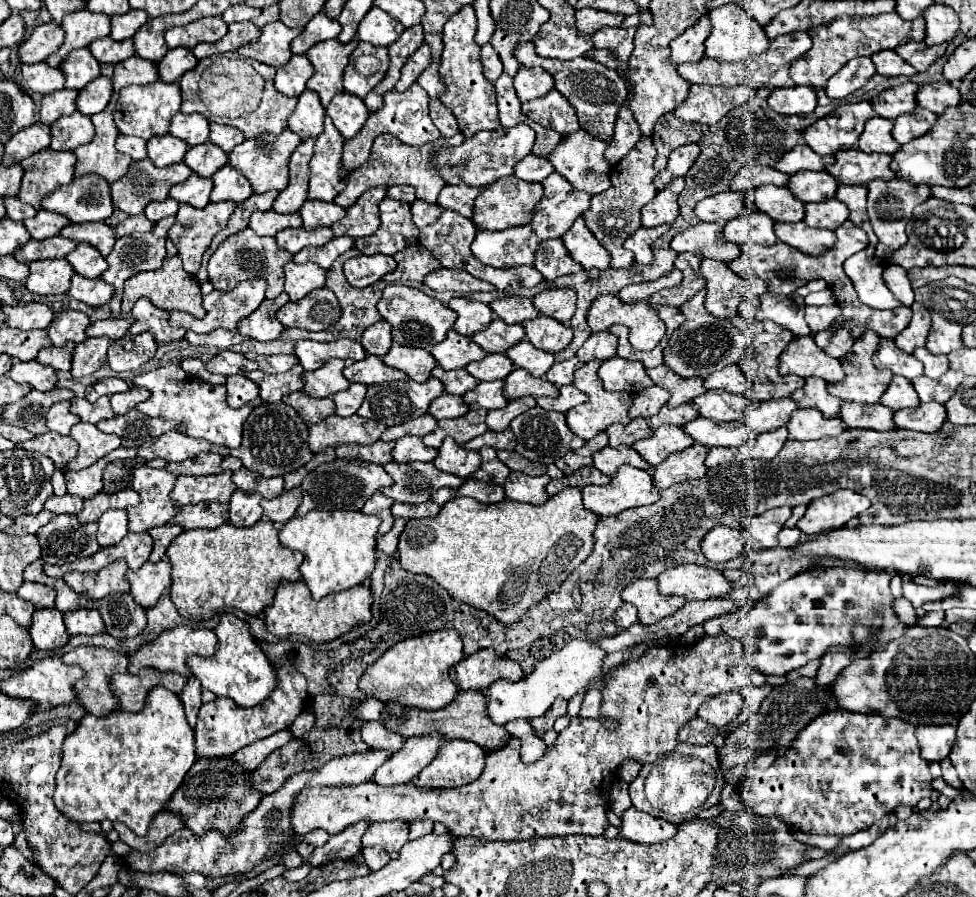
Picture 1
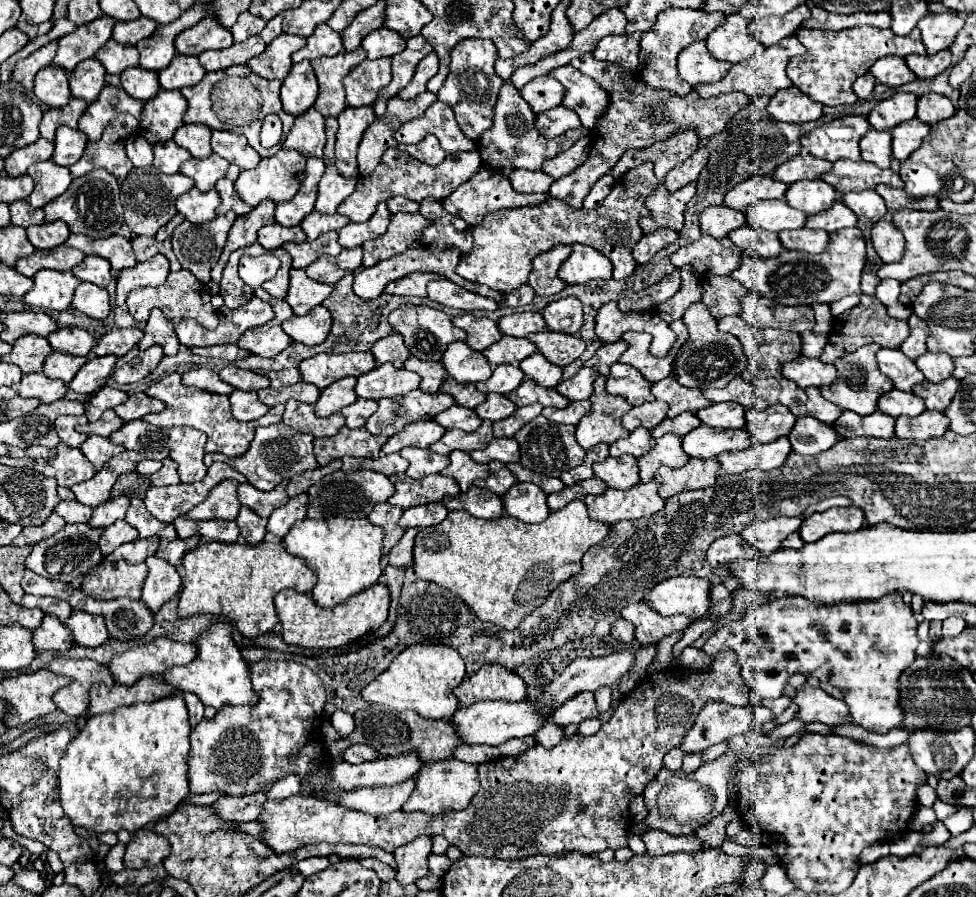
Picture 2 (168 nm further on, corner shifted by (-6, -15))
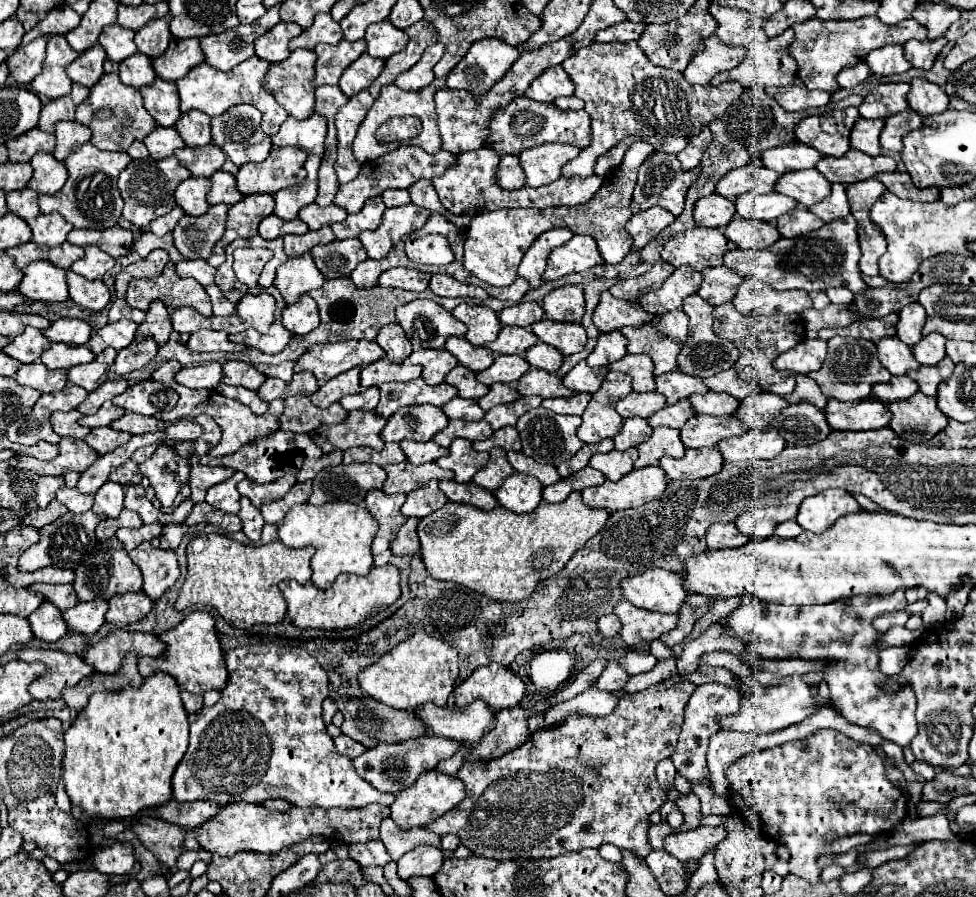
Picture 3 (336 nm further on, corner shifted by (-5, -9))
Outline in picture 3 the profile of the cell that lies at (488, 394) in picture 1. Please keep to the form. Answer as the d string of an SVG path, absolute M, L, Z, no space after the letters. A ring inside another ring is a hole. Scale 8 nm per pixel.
M497 383L497 385L491 385L491 387L489 387L489 393L479 399L479 405L481 405L485 411L489 411L491 407L495 407L495 405L499 405L499 403L511 403L511 401L515 401L517 397L519 397L519 393L517 393L511 385L501 385L501 383Z

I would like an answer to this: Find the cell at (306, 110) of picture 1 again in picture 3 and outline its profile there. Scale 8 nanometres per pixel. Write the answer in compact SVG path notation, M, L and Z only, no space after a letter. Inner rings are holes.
M313 113L309 119L303 119L303 121L287 117L287 121L281 125L279 133L275 133L271 139L273 139L275 147L291 145L291 147L299 147L305 153L323 155L325 133L327 133L327 125L325 125L323 117Z

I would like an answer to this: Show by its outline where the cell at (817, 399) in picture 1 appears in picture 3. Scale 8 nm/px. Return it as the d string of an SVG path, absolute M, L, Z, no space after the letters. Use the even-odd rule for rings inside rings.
M795 375L795 389L785 395L785 399L789 403L801 403L801 401L811 401L815 407L819 409L825 409L827 405L827 397L821 393L819 385L815 385L815 381L809 377L809 375Z

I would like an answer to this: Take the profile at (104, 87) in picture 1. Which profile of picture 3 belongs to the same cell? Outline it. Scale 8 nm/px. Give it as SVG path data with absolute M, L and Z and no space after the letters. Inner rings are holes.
M115 73L103 75L99 79L99 83L91 87L91 93L89 93L87 101L83 101L79 105L79 109L77 109L77 121L87 125L93 131L91 143L95 147L115 152L126 151L133 141L143 141L157 127L155 119L145 111L139 91L135 87L131 87L131 85L121 83L121 79ZM103 109L109 109L111 115L105 117L105 119L95 117L95 113L103 111Z

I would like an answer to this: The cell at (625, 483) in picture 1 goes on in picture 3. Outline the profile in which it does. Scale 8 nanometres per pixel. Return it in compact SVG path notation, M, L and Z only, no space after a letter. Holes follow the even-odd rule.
M657 465L643 469L633 469L619 481L605 481L597 487L587 487L581 491L583 503L587 507L605 507L607 511L639 507L653 501L667 487L665 471Z

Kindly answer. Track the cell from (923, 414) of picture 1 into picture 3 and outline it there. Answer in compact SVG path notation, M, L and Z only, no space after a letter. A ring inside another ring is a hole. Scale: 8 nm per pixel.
M921 391L905 401L893 401L889 405L893 417L889 427L909 443L927 443L939 431L947 427L947 417L937 407L935 397L927 397Z

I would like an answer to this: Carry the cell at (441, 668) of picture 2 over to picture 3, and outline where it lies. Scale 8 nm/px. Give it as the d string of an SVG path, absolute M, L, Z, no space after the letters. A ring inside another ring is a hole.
M417 631L399 645L395 645L391 651L387 651L385 657L375 661L367 669L361 669L359 685L369 697L389 707L413 711L427 701L443 707L455 687L457 677L459 677L457 651L445 641L435 639L423 631Z

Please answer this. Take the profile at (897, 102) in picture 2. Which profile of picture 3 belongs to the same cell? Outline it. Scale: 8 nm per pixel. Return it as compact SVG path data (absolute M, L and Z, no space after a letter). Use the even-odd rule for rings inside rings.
M883 83L875 87L859 105L859 115L865 119L885 119L907 107L909 83Z

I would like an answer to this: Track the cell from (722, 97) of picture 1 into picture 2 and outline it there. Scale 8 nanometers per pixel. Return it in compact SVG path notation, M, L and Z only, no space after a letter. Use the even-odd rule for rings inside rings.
M592 53L572 59L570 65L574 69L582 71L584 75L592 77L596 83L600 83L612 97L612 103L608 105L596 131L590 133L590 139L592 139L590 159L582 167L578 167L572 175L566 175L564 179L556 179L548 191L552 197L564 201L566 205L570 205L574 209L582 209L582 199L588 195L588 189L592 187L592 183L598 181L604 173L608 173L618 163L618 159L622 157L622 153L626 149L650 147L656 141L668 139L670 135L676 135L676 133L688 131L688 129L694 129L700 139L708 139L708 137L720 133L724 129L724 125L740 109L744 109L750 103L750 97L740 91L702 99L696 91L690 91L686 97L678 97L678 95L672 95L670 91L652 89L640 77L624 79L618 65L596 61L592 57Z

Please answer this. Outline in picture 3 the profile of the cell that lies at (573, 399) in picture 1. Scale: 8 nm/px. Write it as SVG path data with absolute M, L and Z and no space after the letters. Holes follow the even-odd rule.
M575 393L573 397L567 399L543 399L543 407L555 411L555 413L565 413L565 415L581 415L591 399L591 393Z

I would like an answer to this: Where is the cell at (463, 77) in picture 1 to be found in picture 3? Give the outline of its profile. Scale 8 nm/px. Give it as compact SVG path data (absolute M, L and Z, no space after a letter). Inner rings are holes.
M481 39L463 57L463 61L449 73L449 89L467 89L483 95L491 89L519 59L521 51L499 39Z

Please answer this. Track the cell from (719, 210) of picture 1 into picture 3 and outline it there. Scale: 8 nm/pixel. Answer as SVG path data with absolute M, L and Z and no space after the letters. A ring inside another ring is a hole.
M713 193L705 199L699 199L693 209L693 219L699 227L717 227L723 229L735 215L733 201Z

